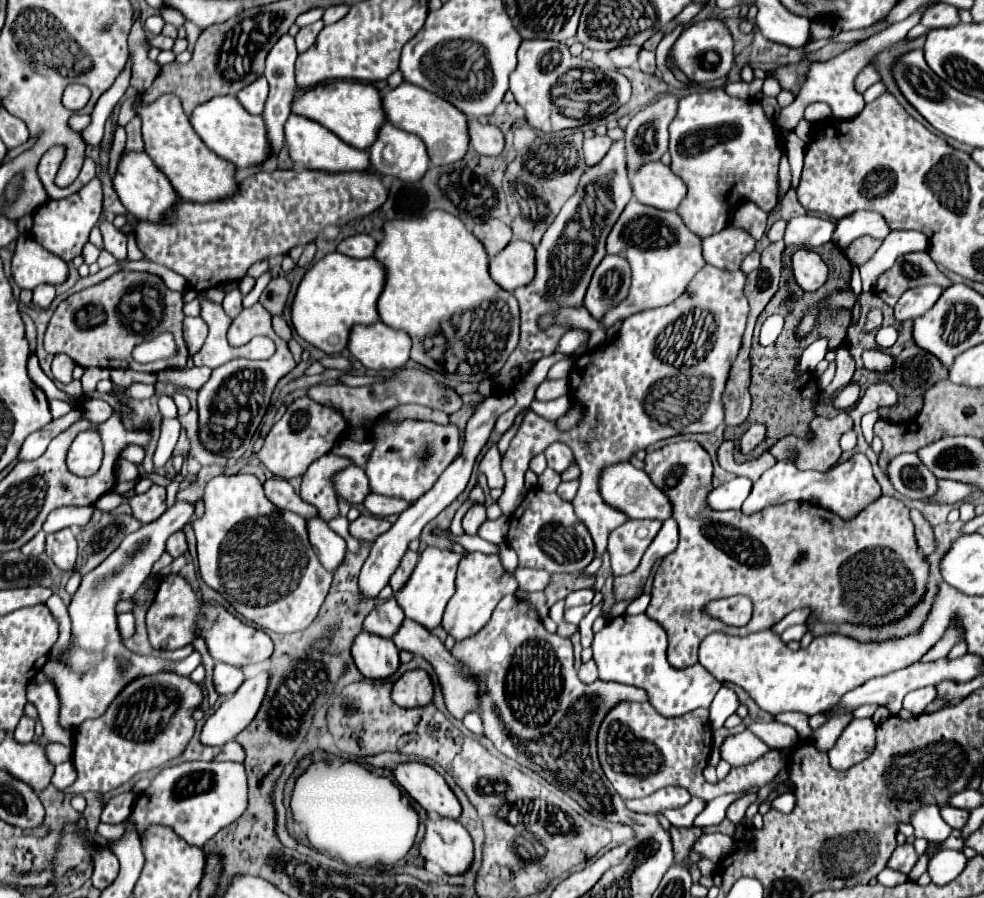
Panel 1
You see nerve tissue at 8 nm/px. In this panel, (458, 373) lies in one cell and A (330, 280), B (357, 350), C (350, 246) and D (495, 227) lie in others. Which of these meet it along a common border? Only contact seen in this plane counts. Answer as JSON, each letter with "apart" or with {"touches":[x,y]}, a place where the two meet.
{"A":{"touches":[384,284]},"B":{"touches":[404,331]},"C":{"touches":[376,248]},"D":{"touches":[481,243]}}

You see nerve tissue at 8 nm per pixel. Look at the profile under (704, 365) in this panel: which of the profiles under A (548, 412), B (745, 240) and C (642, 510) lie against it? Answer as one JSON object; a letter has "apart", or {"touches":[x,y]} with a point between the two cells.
{"A":{"touches":[541,416]},"B":{"touches":[722,269]},"C":{"touches":[601,493]}}

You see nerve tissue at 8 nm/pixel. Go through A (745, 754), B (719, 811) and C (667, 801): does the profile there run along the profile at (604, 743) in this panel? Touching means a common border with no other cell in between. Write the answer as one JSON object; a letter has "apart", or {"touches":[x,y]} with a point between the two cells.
{"A":{"touches":[758,758]},"B":{"touches":[724,794]},"C":{"touches":[662,788]}}

